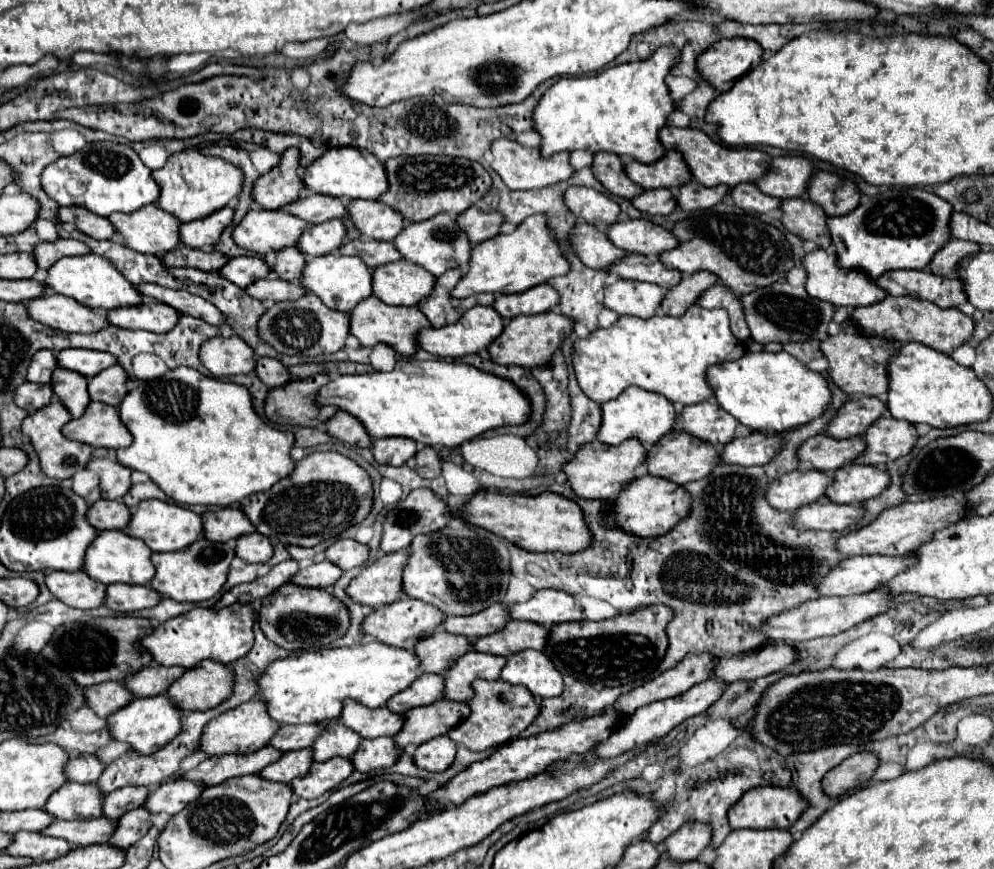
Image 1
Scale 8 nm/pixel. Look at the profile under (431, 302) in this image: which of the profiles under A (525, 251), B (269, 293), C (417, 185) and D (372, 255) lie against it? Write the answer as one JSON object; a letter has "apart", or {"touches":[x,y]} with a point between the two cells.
{"A":{"touches":[455,286]},"B":"apart","C":"apart","D":"apart"}

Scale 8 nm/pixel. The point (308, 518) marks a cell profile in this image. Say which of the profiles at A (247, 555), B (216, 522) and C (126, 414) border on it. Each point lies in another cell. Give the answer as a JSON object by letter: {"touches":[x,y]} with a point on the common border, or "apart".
{"A":{"touches":[262,534]},"B":{"touches":[248,519]},"C":{"touches":[274,483]}}

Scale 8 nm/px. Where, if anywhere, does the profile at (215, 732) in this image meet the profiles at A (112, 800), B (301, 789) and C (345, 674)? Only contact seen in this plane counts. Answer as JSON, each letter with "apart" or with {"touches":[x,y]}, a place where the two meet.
{"A":"apart","B":"apart","C":{"touches":[266,712]}}

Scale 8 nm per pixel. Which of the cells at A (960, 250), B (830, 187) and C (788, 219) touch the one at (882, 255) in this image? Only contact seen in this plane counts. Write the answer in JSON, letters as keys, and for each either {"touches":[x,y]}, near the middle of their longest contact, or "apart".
{"A":{"touches":[936,253]},"B":{"touches":[847,213]},"C":{"touches":[827,232]}}

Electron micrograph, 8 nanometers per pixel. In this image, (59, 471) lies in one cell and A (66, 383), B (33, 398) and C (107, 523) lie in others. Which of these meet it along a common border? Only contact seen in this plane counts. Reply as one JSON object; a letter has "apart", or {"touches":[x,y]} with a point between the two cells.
{"A":{"touches":[65,409]},"B":{"touches":[39,408]},"C":"apart"}

